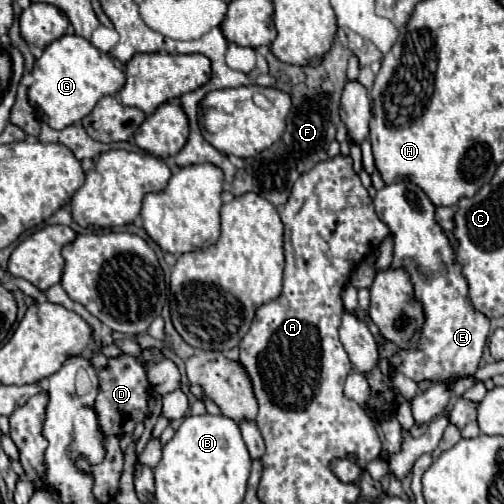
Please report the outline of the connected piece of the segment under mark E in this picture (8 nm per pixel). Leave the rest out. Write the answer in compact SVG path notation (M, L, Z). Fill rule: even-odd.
M411 180L387 184L377 190L373 200L377 216L389 226L395 236L393 268L405 268L415 286L415 298L425 308L425 324L417 350L401 350L391 358L391 364L407 378L447 380L471 376L481 360L489 334L489 318L477 312L467 296L467 282L459 272L453 246L445 232L435 222L435 206L429 196Z

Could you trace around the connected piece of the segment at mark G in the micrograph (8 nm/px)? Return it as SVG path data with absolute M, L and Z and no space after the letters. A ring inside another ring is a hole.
M65 34L51 42L43 50L41 58L35 60L31 74L35 82L29 86L29 104L43 114L43 117L37 119L47 122L55 130L79 122L103 96L117 94L125 84L125 74L115 66L113 58L99 52L91 42L75 34Z

